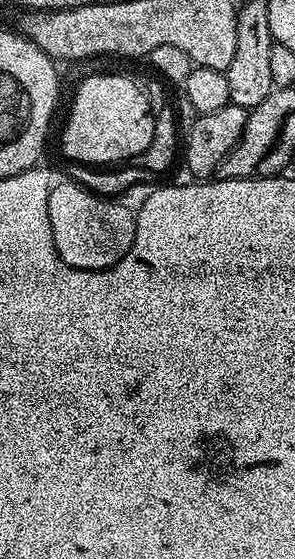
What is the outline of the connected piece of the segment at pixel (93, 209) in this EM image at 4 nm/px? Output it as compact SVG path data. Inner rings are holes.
M74 181L56 183L48 195L48 218L51 219L53 246L69 266L79 270L113 268L125 257L134 241L136 216L120 201L90 193Z

